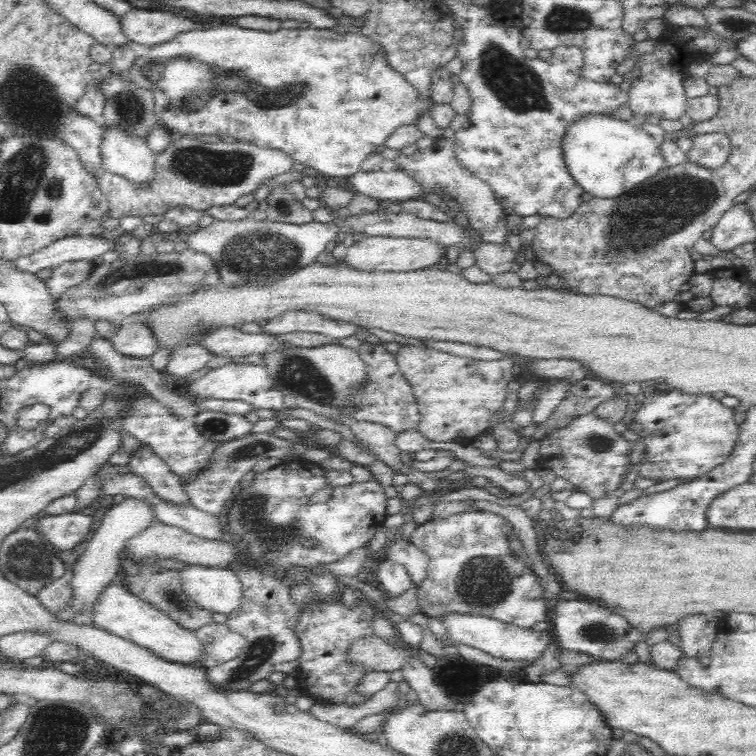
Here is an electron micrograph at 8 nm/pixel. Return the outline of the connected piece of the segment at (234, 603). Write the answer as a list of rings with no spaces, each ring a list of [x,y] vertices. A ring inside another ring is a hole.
[[[186,565],[178,571],[182,591],[189,600],[210,614],[230,615],[240,607],[243,587],[228,568]]]

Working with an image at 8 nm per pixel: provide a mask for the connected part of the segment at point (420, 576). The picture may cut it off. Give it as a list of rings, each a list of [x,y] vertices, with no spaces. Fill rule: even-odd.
[[[397,535],[393,544],[384,549],[383,556],[404,566],[412,579],[413,586],[420,585],[427,573],[429,556],[412,543],[408,543]]]

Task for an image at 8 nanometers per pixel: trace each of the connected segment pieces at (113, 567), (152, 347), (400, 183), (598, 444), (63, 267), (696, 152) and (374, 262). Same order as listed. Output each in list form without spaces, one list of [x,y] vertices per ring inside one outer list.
[[[125,499],[119,504],[110,506],[110,510],[106,512],[102,520],[100,528],[96,530],[96,534],[91,534],[87,549],[79,556],[78,562],[73,566],[74,578],[72,578],[72,587],[74,587],[74,602],[72,606],[68,606],[64,612],[56,613],[58,619],[62,621],[72,621],[82,610],[93,610],[95,601],[99,595],[105,590],[108,584],[111,584],[116,578],[116,572],[120,570],[119,554],[122,552],[122,546],[126,540],[130,540],[134,534],[142,532],[144,526],[148,526],[150,522],[156,522],[152,509],[146,501],[138,499]]]
[[[145,320],[124,322],[115,330],[110,341],[120,354],[134,358],[152,356],[159,349],[151,324]]]
[[[391,166],[356,172],[349,178],[354,194],[378,200],[409,201],[423,193],[418,184],[408,174]]]
[[[596,413],[580,414],[568,420],[568,424],[558,426],[538,440],[540,458],[538,468],[548,468],[555,472],[558,478],[563,477],[587,492],[593,499],[604,497],[604,492],[612,492],[624,485],[620,484],[626,474],[628,453],[631,445],[622,435],[616,433],[614,425],[600,418]]]
[[[86,261],[66,262],[57,266],[50,276],[45,280],[51,297],[58,298],[62,292],[84,282],[94,269],[94,263]]]
[[[702,134],[692,138],[693,144],[687,153],[687,161],[705,169],[718,170],[728,162],[731,154],[729,139],[724,134]]]
[[[365,236],[347,248],[344,264],[352,266],[354,270],[364,270],[364,272],[376,272],[376,270],[412,272],[432,266],[436,267],[439,261],[445,257],[445,253],[446,249],[440,243],[430,241],[430,239]]]

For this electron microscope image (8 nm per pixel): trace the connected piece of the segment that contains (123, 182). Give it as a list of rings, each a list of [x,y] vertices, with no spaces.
[[[190,136],[172,140],[170,145],[154,157],[155,170],[152,179],[142,185],[102,171],[101,192],[109,202],[108,216],[126,218],[158,216],[178,207],[188,207],[206,212],[210,207],[230,206],[280,174],[291,171],[292,158],[278,150],[265,150],[246,142],[212,144]]]

